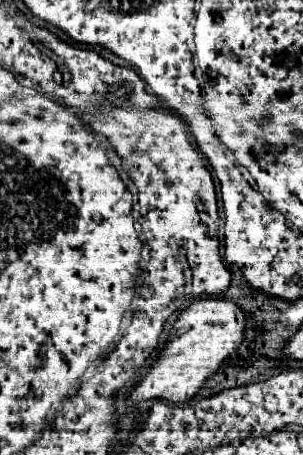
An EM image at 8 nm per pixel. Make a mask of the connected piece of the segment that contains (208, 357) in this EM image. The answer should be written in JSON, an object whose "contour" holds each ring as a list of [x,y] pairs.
{"contour":[[[197,300],[185,308],[174,324],[175,334],[151,366],[145,380],[135,386],[131,400],[167,400],[187,402],[197,396],[205,380],[209,380],[221,364],[237,352],[245,340],[245,312],[231,300]]]}

